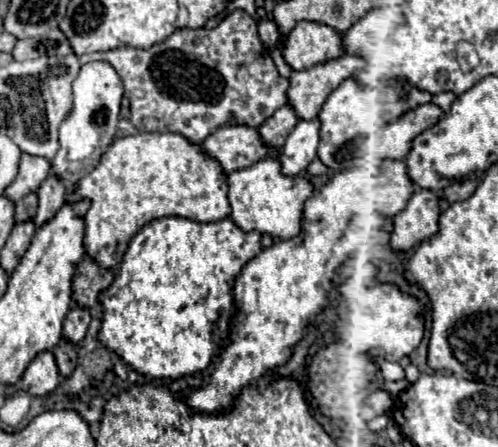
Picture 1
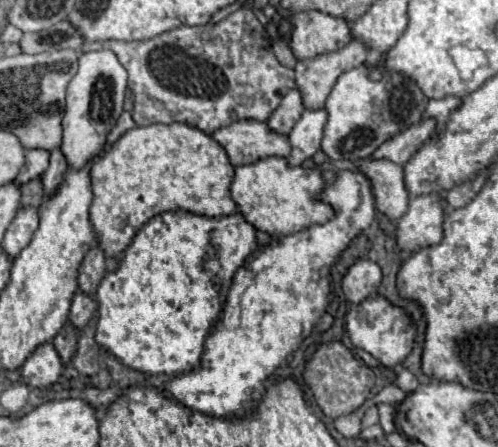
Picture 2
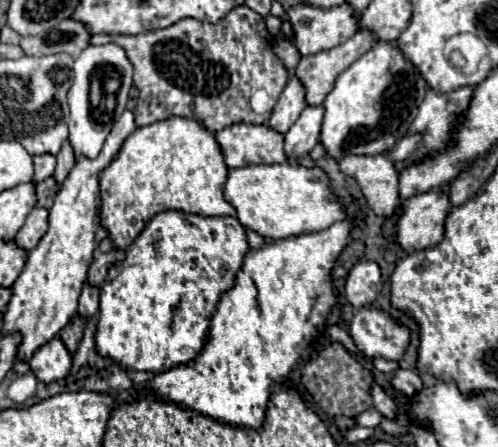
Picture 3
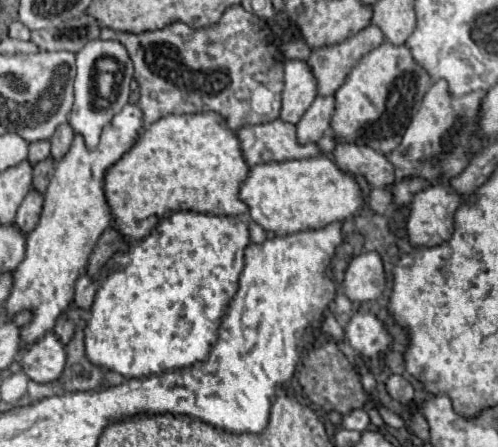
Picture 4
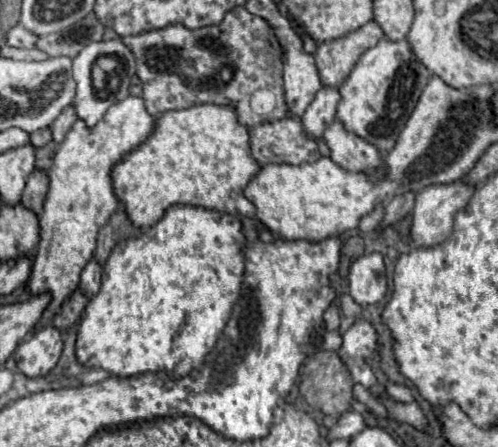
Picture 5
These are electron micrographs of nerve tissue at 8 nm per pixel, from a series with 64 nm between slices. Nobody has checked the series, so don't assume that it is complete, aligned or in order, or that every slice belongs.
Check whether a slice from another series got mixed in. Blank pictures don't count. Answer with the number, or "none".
none

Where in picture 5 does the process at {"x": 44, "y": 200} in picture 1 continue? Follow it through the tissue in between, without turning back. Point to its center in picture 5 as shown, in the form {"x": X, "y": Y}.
{"x": 60, "y": 127}

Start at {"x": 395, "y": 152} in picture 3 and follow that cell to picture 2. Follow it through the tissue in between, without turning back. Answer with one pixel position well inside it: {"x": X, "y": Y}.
{"x": 403, "y": 146}

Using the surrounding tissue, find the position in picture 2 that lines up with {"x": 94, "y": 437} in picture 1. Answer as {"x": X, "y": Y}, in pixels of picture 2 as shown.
{"x": 95, "y": 432}

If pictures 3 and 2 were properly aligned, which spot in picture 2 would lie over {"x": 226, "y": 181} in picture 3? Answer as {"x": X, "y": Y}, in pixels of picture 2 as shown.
{"x": 238, "y": 179}

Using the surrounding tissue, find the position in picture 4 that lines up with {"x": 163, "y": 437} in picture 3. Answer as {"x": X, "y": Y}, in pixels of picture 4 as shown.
{"x": 161, "y": 441}

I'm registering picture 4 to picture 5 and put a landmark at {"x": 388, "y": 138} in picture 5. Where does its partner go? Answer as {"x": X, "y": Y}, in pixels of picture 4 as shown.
{"x": 388, "y": 137}

